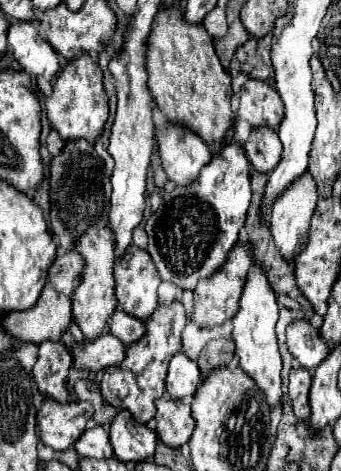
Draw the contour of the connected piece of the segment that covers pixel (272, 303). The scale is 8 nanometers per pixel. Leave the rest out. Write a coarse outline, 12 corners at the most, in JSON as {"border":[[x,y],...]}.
{"border":[[253,264],[233,318],[239,368],[281,404],[277,300]]}

